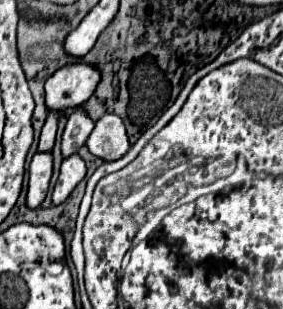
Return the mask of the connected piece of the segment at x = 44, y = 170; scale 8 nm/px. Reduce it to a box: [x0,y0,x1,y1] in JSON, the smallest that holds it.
[27,151,53,209]

